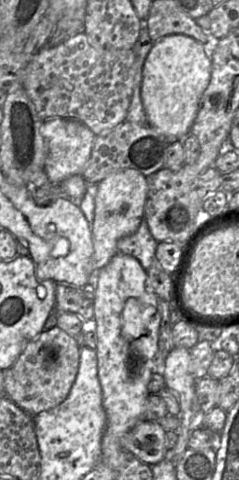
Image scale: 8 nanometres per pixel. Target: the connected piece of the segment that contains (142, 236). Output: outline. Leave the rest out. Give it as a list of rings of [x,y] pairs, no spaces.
[[[143,218],[135,233],[121,238],[117,242],[118,253],[135,257],[147,271],[156,260],[155,252],[158,242],[154,239],[146,220]]]

